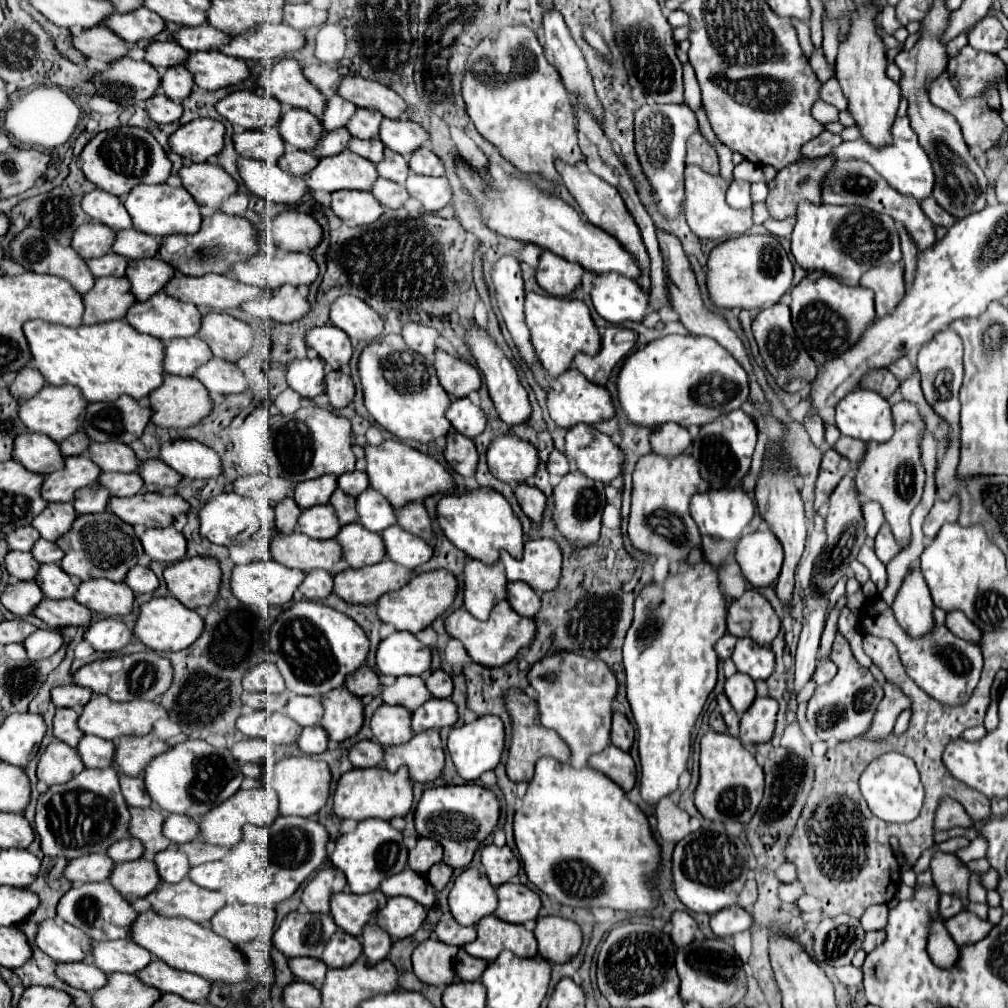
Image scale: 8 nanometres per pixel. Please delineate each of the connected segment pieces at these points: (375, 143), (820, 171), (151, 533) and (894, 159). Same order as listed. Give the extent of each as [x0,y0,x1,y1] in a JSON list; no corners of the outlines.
[[348,138,384,164],[766,156,834,220],[140,526,186,562],[834,116,934,200]]

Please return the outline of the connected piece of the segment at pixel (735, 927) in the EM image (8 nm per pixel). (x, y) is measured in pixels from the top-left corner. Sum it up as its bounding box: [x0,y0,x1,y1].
[710,906,752,938]

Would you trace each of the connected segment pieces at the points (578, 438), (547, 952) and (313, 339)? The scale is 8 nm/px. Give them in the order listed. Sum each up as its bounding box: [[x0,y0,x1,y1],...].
[[566,424,626,482],[534,916,582,962],[306,324,352,370]]

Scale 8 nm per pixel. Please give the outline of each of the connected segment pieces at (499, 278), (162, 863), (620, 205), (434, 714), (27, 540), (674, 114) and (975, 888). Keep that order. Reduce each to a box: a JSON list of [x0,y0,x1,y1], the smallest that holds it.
[[492,256,550,392],[154,846,192,882],[556,162,650,294],[412,698,458,734],[6,526,40,552],[636,104,696,218],[968,874,986,902]]

